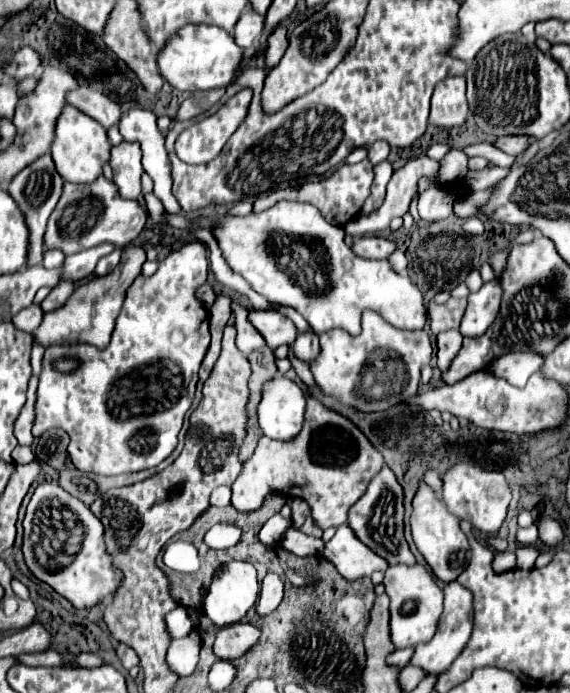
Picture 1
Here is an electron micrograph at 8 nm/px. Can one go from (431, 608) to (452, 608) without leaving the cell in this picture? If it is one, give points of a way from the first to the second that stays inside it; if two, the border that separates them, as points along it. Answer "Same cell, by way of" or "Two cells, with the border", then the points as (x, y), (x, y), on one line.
Two cells, with the border (414, 647), (418, 644), (430, 641), (434, 637), (434, 634), (437, 632), (438, 622), (443, 610), (444, 589)

